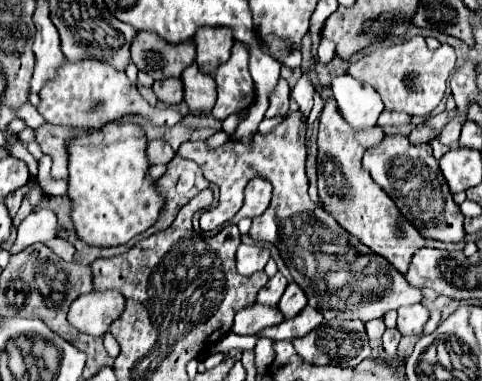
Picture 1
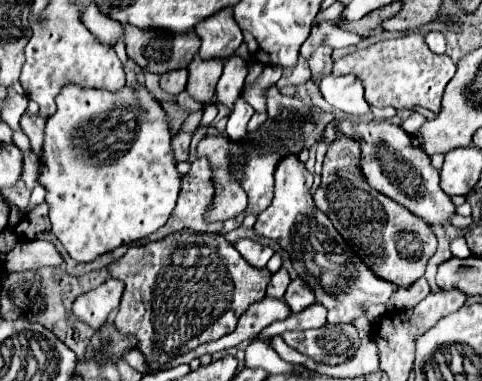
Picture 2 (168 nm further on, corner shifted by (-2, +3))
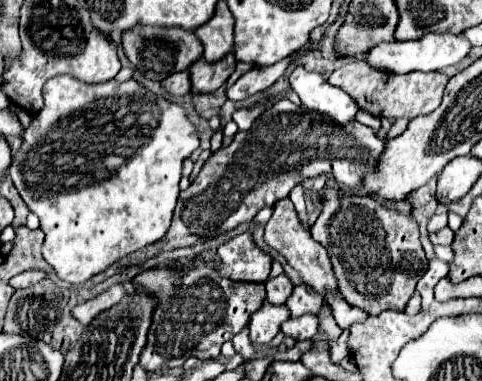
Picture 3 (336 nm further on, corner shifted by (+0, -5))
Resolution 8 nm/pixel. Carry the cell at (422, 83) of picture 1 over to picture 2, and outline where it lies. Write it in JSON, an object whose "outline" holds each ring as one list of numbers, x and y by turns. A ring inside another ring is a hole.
{"outline":[[408,34,402,38,382,40,368,48,362,48,354,54,348,54,334,62,332,74,354,74,362,80,366,90,366,100,370,106,386,108,394,106,398,110,414,110,414,108,428,108,438,112,440,100,444,94,446,84,456,72,456,64,450,60,448,54,436,56,428,44,424,44,422,34]]}

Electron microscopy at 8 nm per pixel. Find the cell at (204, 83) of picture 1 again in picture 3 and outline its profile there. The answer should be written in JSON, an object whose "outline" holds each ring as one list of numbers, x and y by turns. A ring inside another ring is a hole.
{"outline":[[234,52,226,54,222,60,218,62,206,62,204,58,198,58,190,68,190,80,192,80,192,92,200,94,200,92,214,92,216,88,220,88,226,78,234,72,236,68,236,58]]}

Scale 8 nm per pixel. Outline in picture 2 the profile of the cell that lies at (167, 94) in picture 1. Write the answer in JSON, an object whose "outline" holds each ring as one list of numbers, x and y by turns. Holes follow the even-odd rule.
{"outline":[[172,70,160,76,160,86,164,92,168,94,180,94,186,90,186,82,188,82,188,72,186,70]]}

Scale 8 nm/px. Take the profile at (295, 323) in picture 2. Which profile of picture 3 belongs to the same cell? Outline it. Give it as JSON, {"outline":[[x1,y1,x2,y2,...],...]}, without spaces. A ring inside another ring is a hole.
{"outline":[[304,314,300,318,288,318,282,324,282,332,294,340,312,340,318,332,318,316]]}

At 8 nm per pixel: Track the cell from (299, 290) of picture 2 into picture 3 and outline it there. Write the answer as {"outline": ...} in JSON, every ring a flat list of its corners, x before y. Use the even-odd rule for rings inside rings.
{"outline":[[300,284,294,288,292,296,286,300,286,306,292,316,302,314,318,314,324,306,324,296,320,292,314,292,308,284]]}

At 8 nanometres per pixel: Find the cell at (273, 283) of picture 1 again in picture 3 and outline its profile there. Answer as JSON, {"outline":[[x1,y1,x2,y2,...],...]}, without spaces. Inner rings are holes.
{"outline":[[280,274,266,282,266,300,276,306,284,304,290,298,292,290,294,290,294,284,290,282,290,278,286,274]]}

